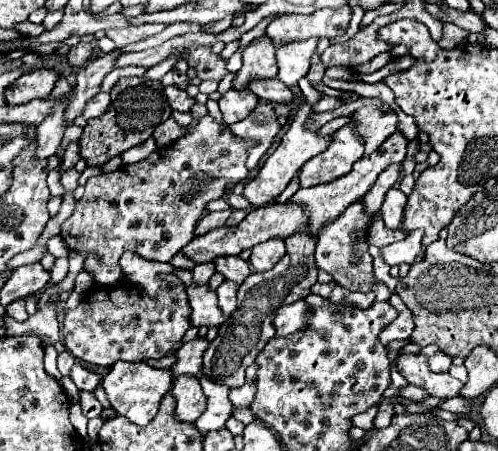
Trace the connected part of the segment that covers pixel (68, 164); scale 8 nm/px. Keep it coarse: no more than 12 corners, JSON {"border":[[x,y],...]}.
{"border":[[77,142],[69,144],[59,164],[65,174],[79,162]]}

